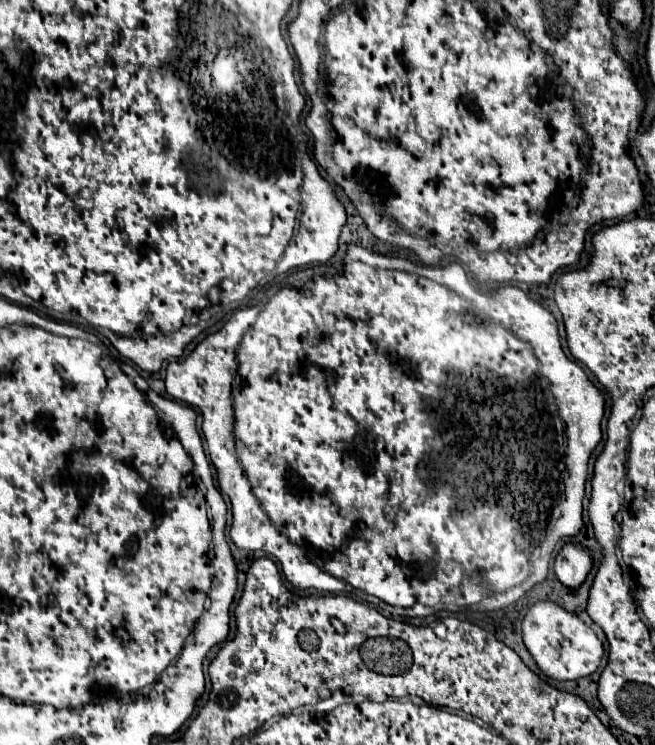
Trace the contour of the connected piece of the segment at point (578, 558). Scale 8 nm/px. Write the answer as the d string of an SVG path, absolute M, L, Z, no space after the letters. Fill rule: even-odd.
M566 542L556 556L554 570L558 580L568 588L578 588L592 568L592 554L582 544Z

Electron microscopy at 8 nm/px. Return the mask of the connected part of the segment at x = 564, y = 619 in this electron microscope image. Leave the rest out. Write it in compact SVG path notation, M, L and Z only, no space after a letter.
M536 602L528 608L522 620L522 636L528 652L540 666L540 670L556 680L576 680L592 674L604 654L604 646L596 632L586 626L576 614L564 610L556 602Z

